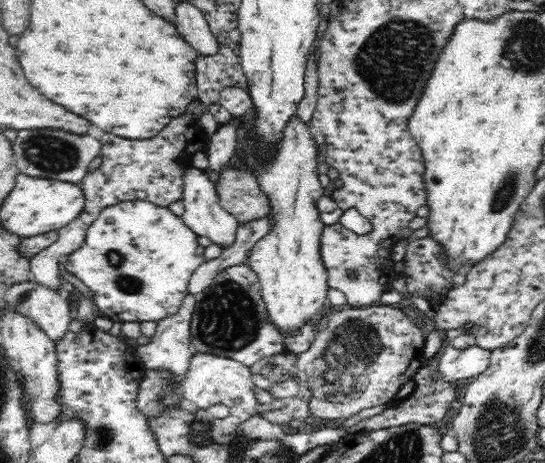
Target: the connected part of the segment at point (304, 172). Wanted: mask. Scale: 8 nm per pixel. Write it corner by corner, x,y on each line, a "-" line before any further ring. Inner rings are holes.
293,117
284,131
276,156
255,171
261,190
270,199
272,210
268,221
272,217
274,226
248,252
248,264
258,275
267,317
279,330
283,341
311,321
317,322
324,314
322,307
329,291
327,270
319,253
325,224
319,218
315,203
325,195
325,190
319,183
317,150
307,124

